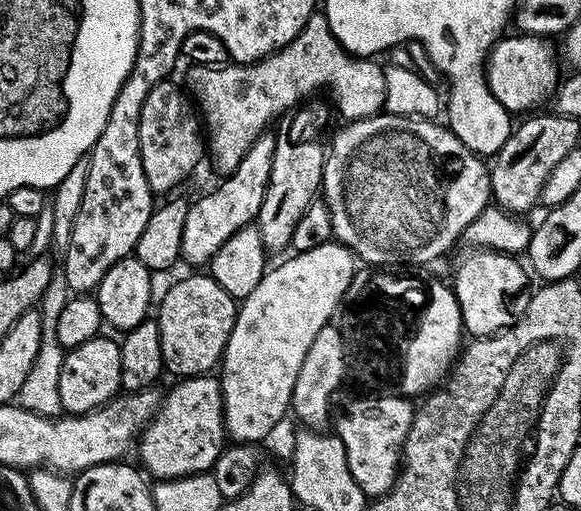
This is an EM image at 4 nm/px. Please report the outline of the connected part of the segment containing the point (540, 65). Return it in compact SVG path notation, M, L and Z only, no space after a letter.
M529 35L518 37L503 36L490 50L486 63L486 82L500 102L511 115L529 114L537 105L553 98L560 85L558 61L554 58L554 49L549 40Z

